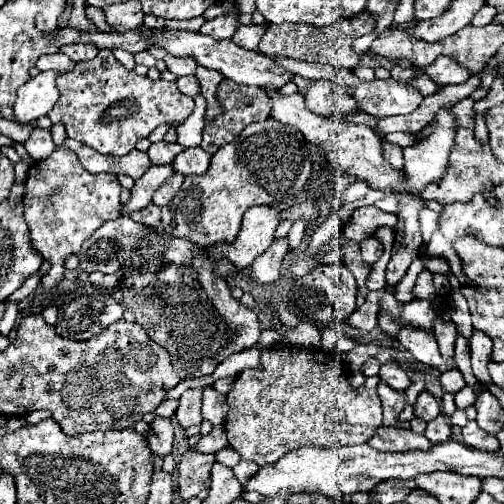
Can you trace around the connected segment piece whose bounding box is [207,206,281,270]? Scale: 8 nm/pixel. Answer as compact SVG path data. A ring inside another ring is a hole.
M253 206L245 212L243 216L243 224L241 224L241 230L235 238L233 244L221 244L221 246L211 246L207 248L207 252L211 252L215 258L227 258L229 262L233 262L233 266L237 270L243 270L247 266L253 264L253 260L265 252L269 248L269 244L273 242L273 236L275 236L275 228L279 226L281 222L281 210L275 208L275 206Z

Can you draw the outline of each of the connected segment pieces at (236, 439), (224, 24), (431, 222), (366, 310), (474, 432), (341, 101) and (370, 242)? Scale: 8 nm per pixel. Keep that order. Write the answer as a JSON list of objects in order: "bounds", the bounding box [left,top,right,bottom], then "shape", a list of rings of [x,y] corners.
[{"bounds":[225,346,381,466],"shape":[[[279,346],[263,350],[261,366],[253,370],[243,370],[237,376],[231,392],[227,394],[227,404],[229,414],[225,420],[225,434],[229,438],[229,446],[235,448],[243,460],[253,460],[259,466],[277,462],[297,446],[321,446],[321,448],[355,446],[367,442],[381,426],[381,400],[377,398],[377,392],[365,390],[363,386],[351,388],[351,384],[343,376],[341,358],[337,354],[297,346]]]},{"bounds":[199,14,239,40],"shape":[[[227,14],[227,16],[219,16],[219,18],[215,18],[215,20],[205,22],[199,32],[201,32],[201,34],[209,34],[209,36],[215,38],[215,40],[229,40],[229,38],[233,36],[237,24],[239,24],[239,22],[237,22],[237,16]]]},{"bounds":[421,208,437,242],"shape":[[[425,208],[423,212],[421,212],[421,230],[423,230],[423,240],[425,242],[429,242],[429,238],[431,238],[431,234],[437,230],[437,214],[435,212],[431,212],[429,208]]]},{"bounds":[343,286,395,330],"shape":[[[385,286],[381,290],[375,290],[375,292],[369,292],[367,294],[367,300],[363,302],[361,308],[357,308],[349,318],[345,318],[343,322],[359,328],[359,330],[373,330],[377,326],[377,316],[381,312],[381,296],[385,294],[395,294],[395,286]]]},{"bounds":[463,420,499,452],"shape":[[[471,420],[471,422],[463,428],[463,438],[465,438],[465,444],[467,444],[467,446],[473,446],[473,448],[477,448],[477,450],[487,450],[487,452],[499,450],[497,436],[487,434],[485,430],[481,430],[475,420]]]},{"bounds":[305,80,357,116],"shape":[[[309,80],[309,86],[305,88],[305,106],[321,116],[337,112],[347,114],[357,110],[353,100],[345,96],[343,90],[333,92],[333,82],[319,82],[319,80]]]},{"bounds":[361,236,383,264],"shape":[[[375,236],[361,242],[361,256],[365,264],[375,264],[381,254],[383,254],[383,244]]]}]

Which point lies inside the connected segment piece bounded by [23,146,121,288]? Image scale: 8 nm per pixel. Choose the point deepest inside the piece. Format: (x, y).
(64, 204)

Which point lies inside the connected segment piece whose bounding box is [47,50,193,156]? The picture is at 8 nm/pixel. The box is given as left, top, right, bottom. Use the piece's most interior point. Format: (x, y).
(106, 106)

